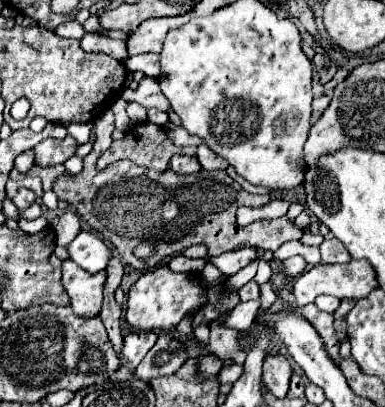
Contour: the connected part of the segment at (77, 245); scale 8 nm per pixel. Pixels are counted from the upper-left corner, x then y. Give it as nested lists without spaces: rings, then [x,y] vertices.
[[[83,230],[69,246],[67,246],[71,260],[77,262],[83,270],[95,274],[107,268],[111,260],[111,250],[91,232]]]

